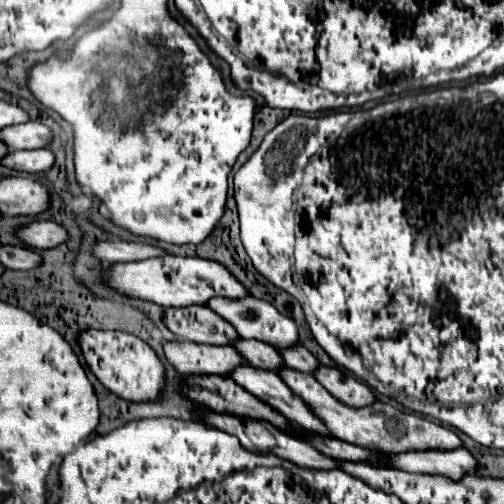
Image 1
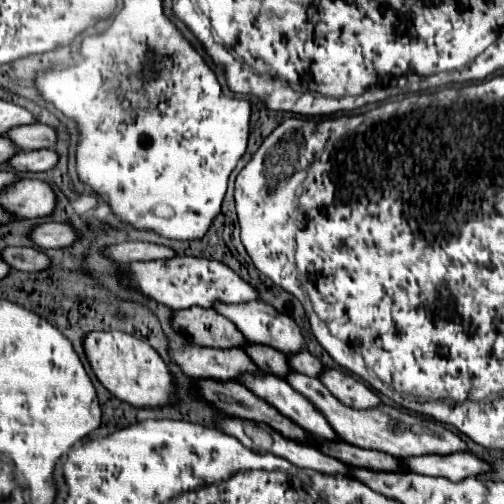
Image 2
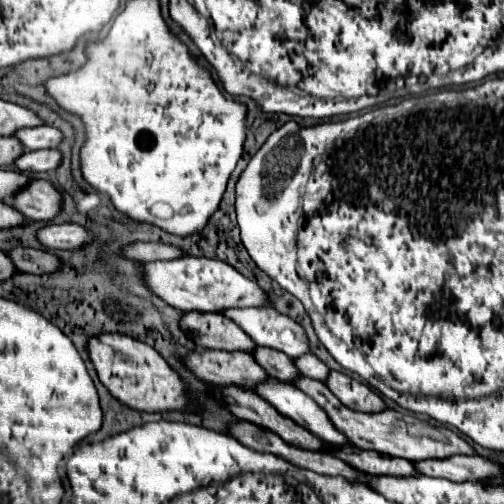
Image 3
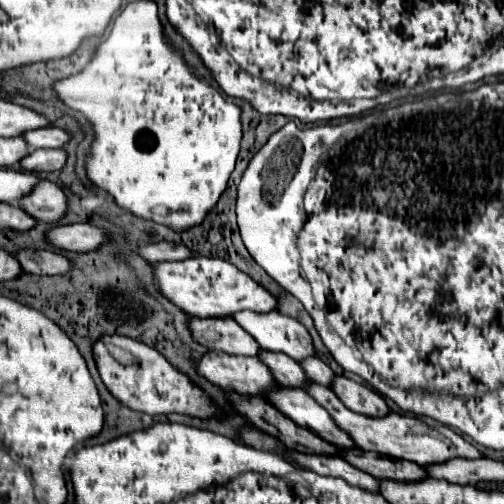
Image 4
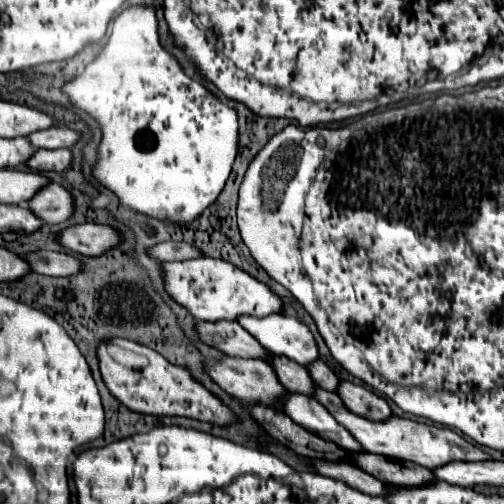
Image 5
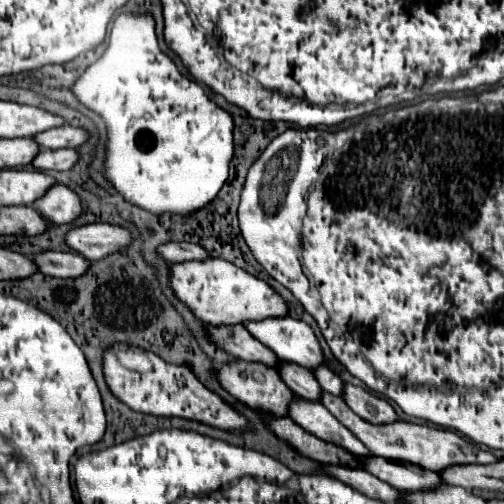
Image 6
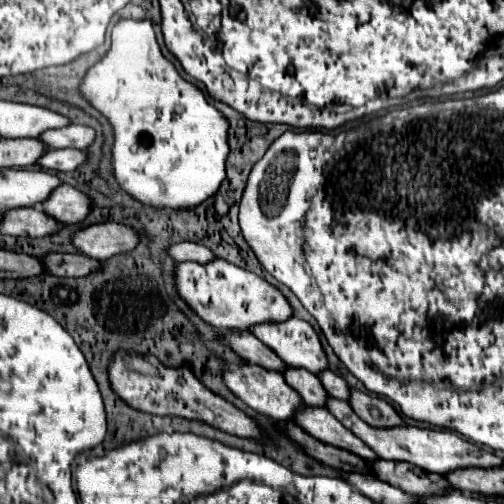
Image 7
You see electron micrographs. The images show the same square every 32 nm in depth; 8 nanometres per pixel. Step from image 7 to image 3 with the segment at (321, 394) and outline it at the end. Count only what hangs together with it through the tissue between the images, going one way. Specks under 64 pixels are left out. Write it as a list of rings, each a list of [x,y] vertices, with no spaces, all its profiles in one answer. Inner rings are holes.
[[[258,346],[256,352],[252,352],[252,356],[270,376],[274,376],[274,378],[278,378],[282,382],[290,382],[290,380],[294,380],[300,374],[296,370],[292,358],[284,356],[284,352],[276,352],[272,348]]]

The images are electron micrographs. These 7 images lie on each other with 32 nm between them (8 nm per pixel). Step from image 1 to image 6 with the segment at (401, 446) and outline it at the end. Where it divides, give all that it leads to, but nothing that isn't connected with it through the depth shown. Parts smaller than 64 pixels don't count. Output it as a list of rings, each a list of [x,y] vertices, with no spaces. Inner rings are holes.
[[[324,392],[324,396],[320,396],[320,402],[330,410],[330,414],[340,424],[344,424],[354,436],[358,436],[358,440],[366,448],[370,448],[372,454],[382,456],[386,460],[412,462],[412,464],[418,464],[432,472],[440,472],[452,464],[492,464],[498,460],[492,452],[482,450],[478,444],[472,444],[466,438],[462,438],[456,432],[446,430],[446,428],[414,424],[414,422],[406,422],[406,420],[396,420],[396,424],[368,424],[366,420],[360,420],[360,416],[356,416],[344,404],[344,400],[340,396],[328,396],[328,392]]]

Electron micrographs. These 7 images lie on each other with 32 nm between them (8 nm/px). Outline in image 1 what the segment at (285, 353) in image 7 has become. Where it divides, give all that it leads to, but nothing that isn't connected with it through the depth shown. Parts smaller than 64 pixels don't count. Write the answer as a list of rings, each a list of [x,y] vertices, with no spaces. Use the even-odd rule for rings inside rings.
[[[244,296],[240,300],[224,300],[224,298],[212,298],[208,304],[208,308],[216,310],[218,316],[224,316],[224,320],[230,320],[232,326],[236,326],[238,334],[244,338],[256,338],[262,340],[266,344],[274,344],[274,346],[292,346],[298,342],[298,328],[294,324],[292,318],[280,314],[270,302],[254,298],[254,296]]]

